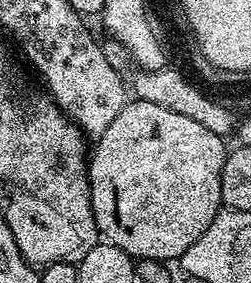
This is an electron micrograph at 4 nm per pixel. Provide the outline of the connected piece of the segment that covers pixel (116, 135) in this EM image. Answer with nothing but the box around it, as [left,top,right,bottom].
[89,99,227,262]

